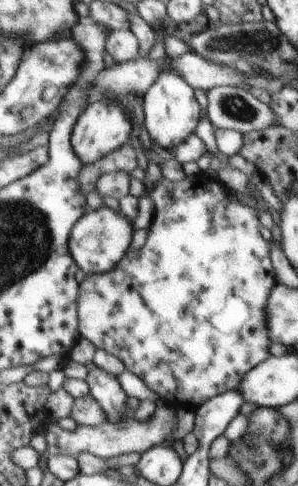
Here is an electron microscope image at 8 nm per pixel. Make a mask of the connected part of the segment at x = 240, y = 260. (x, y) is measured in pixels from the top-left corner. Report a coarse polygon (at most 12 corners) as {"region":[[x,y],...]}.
{"region":[[161,177],[79,332],[197,412],[271,358],[260,218]]}

